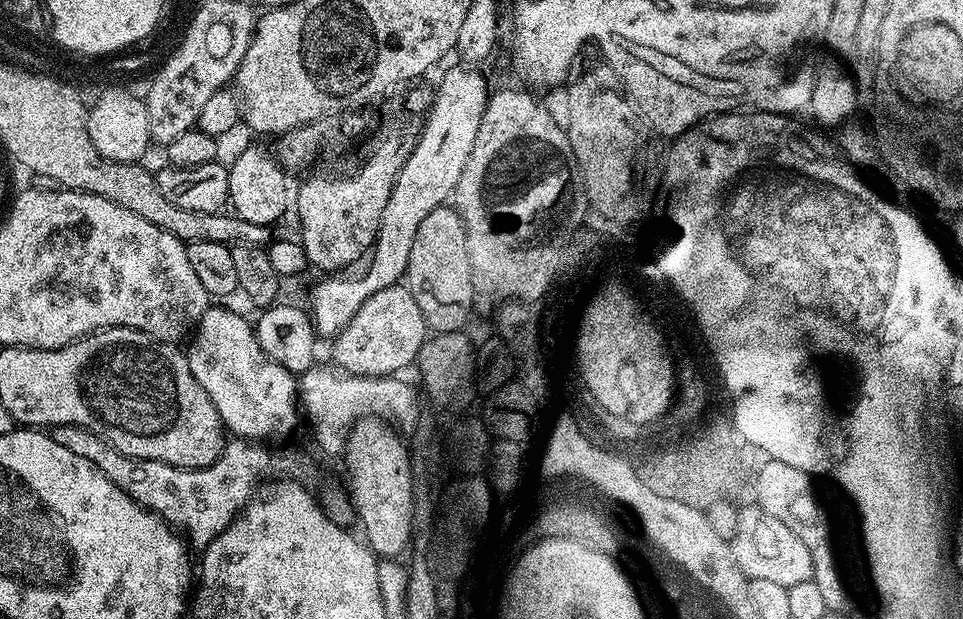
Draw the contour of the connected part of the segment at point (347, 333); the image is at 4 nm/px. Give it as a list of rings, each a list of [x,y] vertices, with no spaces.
[[[400,282],[378,290],[362,302],[350,322],[331,341],[331,363],[358,372],[362,376],[385,376],[399,373],[399,368],[415,361],[430,329],[418,310],[418,302]]]

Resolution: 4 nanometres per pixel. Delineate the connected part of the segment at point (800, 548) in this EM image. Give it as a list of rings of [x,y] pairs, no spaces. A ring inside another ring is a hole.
[[[749,506],[739,514],[734,527],[734,551],[738,566],[749,581],[761,579],[774,582],[776,586],[790,588],[798,582],[811,580],[814,562],[810,562],[810,550],[778,518],[770,518],[759,506]]]

